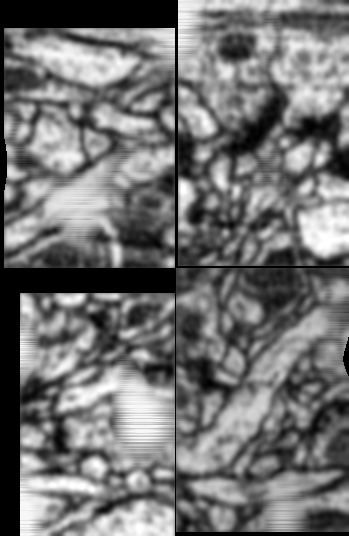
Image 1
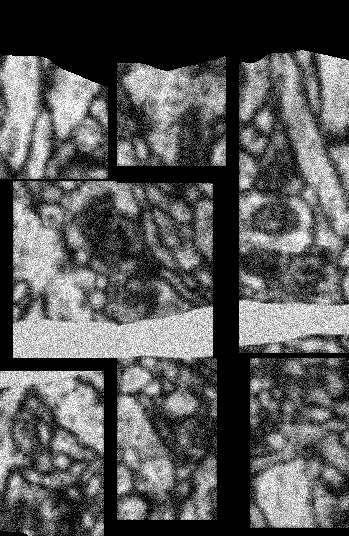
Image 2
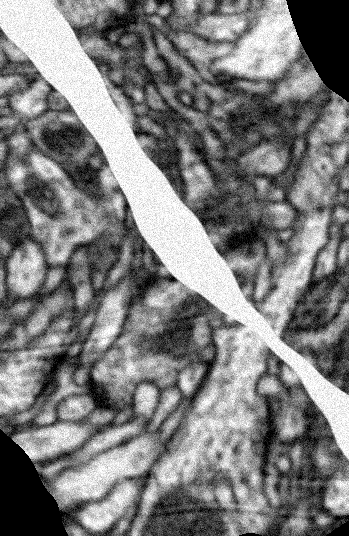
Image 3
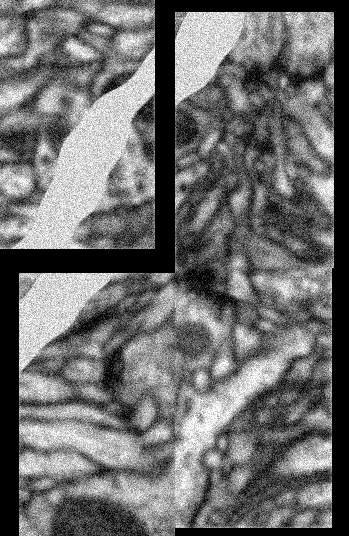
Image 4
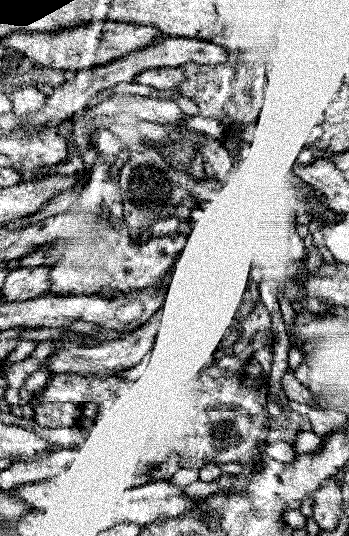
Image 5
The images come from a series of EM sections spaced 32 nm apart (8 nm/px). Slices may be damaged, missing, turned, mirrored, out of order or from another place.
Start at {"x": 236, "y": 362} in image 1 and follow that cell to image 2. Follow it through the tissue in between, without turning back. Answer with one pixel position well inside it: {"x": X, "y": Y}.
{"x": 131, "y": 381}

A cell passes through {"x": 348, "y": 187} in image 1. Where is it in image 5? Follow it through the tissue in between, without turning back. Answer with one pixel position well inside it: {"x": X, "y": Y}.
{"x": 319, "y": 174}

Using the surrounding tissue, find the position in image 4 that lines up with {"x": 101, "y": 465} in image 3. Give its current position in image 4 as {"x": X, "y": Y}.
{"x": 61, "y": 427}

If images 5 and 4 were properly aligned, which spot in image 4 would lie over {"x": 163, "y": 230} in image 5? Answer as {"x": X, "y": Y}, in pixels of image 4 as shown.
{"x": 186, "y": 165}

